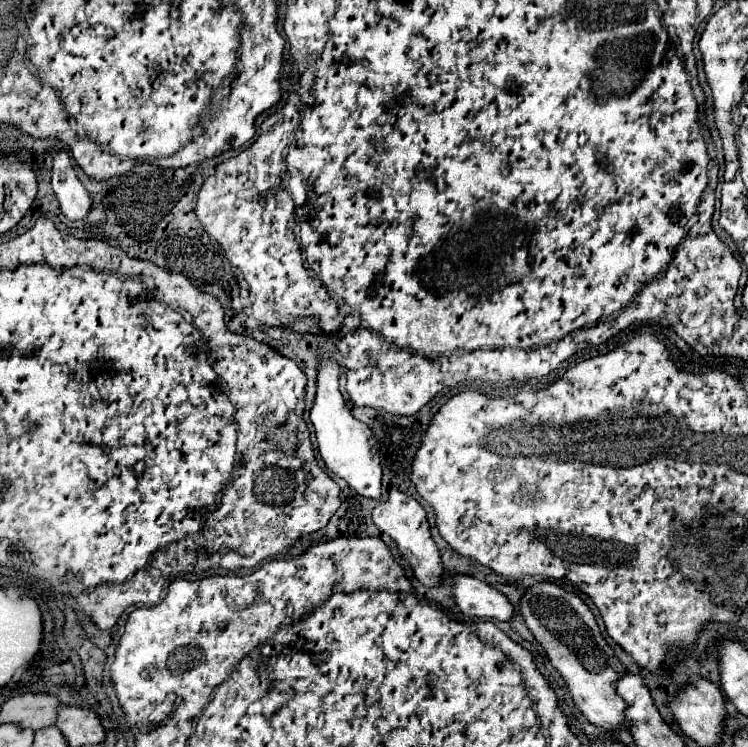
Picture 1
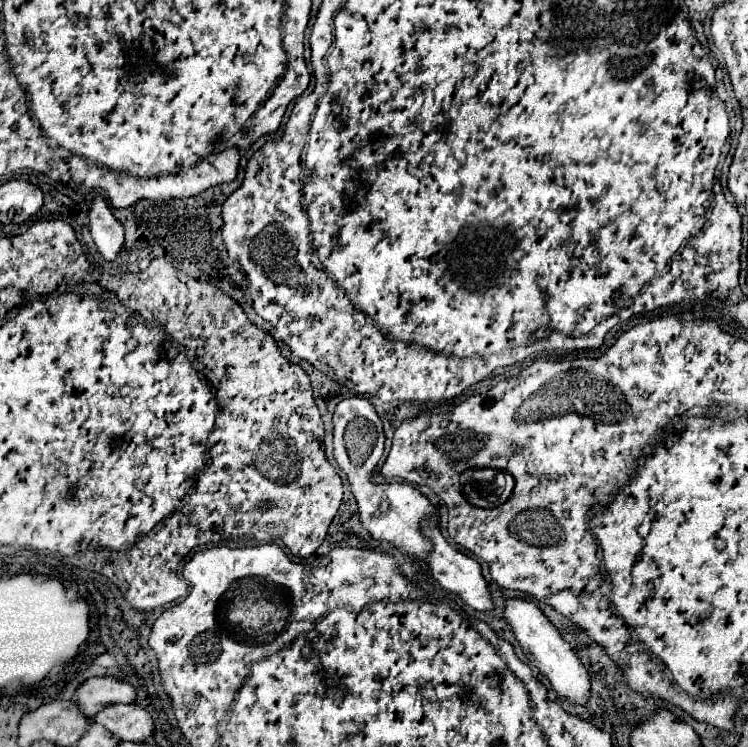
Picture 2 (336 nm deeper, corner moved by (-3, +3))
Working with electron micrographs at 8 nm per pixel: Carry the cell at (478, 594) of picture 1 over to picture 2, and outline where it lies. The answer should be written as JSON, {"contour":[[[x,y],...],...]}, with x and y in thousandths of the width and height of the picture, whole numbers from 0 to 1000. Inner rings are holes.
{"contour":[[[678,801],[672,811],[672,827],[683,838],[689,857],[697,862],[699,873],[707,878],[710,886],[737,910],[739,924],[747,932],[766,937],[769,942],[782,942],[787,934],[787,902],[785,894],[774,886],[763,865],[750,854],[747,843],[726,825],[726,819],[707,803],[699,801]]]}

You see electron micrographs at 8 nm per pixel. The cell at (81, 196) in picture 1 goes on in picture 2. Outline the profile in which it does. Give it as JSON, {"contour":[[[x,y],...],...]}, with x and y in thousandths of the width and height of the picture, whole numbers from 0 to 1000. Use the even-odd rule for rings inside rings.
{"contour":[[[132,260],[124,265],[119,278],[119,311],[132,340],[140,348],[154,348],[156,337],[164,329],[164,303],[148,286],[140,265]]]}

